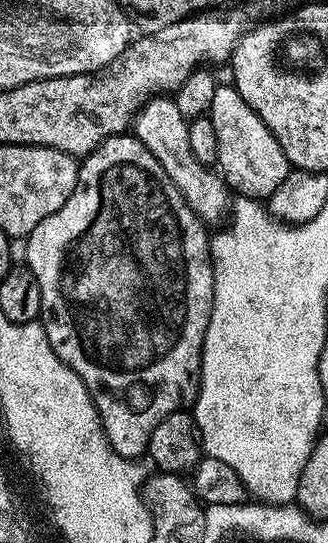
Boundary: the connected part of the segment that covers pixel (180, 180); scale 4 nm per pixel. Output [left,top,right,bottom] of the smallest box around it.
[134,96,230,223]

